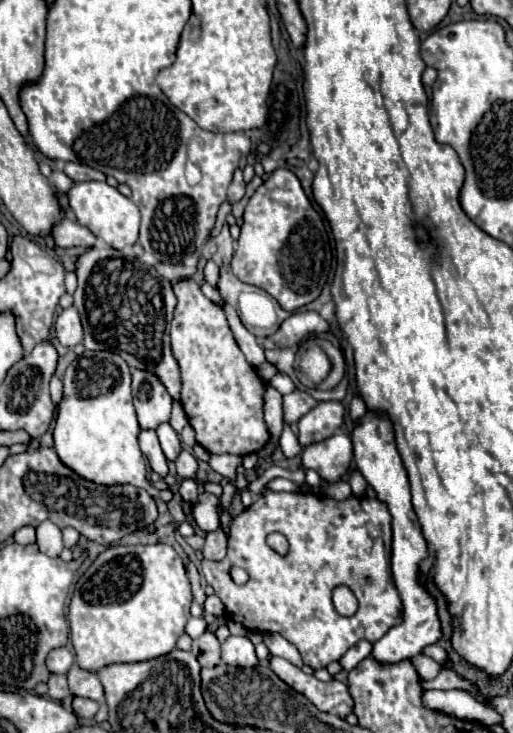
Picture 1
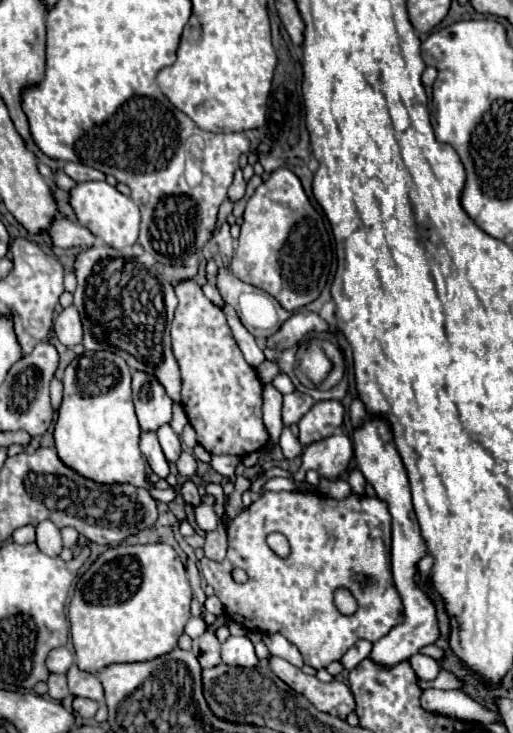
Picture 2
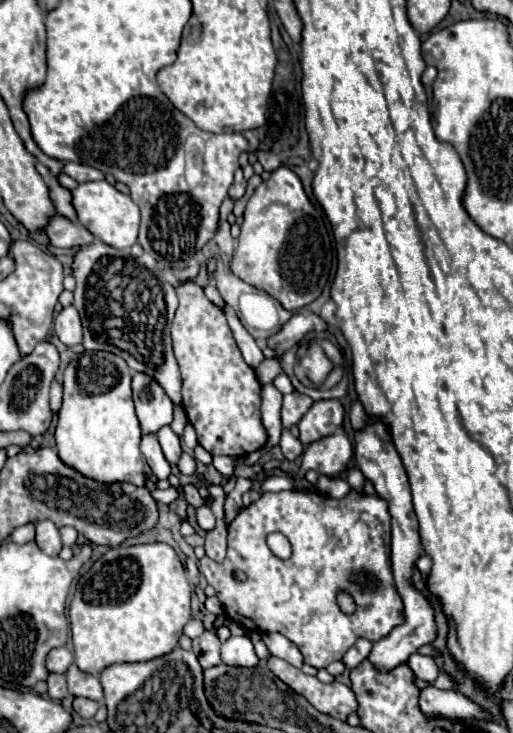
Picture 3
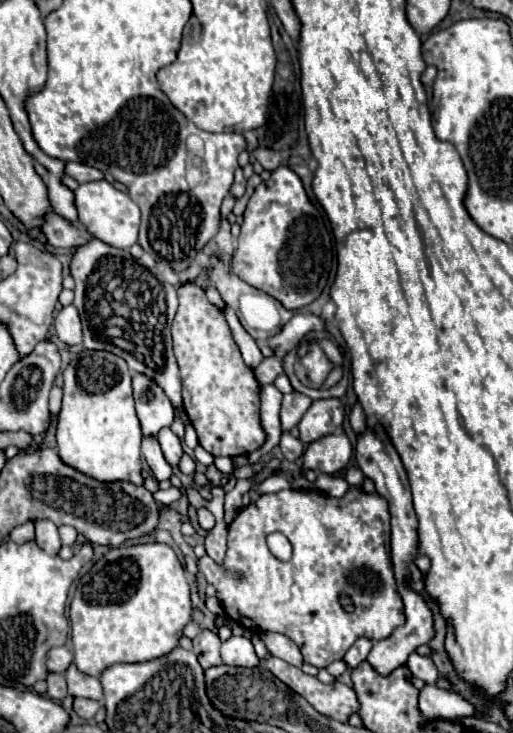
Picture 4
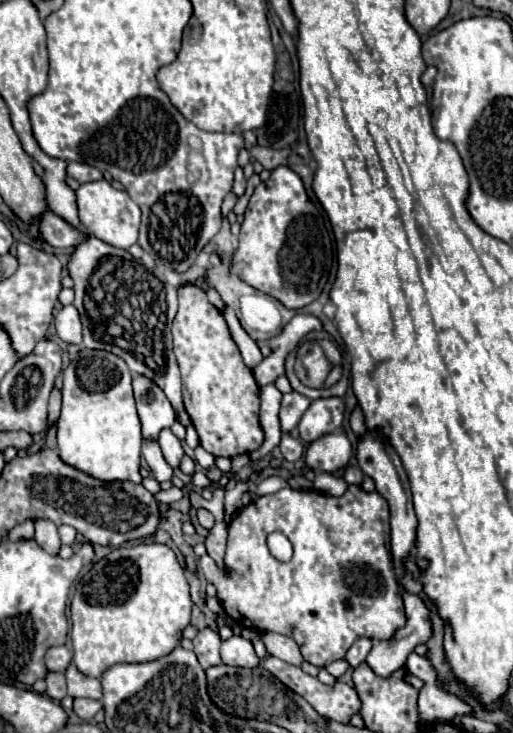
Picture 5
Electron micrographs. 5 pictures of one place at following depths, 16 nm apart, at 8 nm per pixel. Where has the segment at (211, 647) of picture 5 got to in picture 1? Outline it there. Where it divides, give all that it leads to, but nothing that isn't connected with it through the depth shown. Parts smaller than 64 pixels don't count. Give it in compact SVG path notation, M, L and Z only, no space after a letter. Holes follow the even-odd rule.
M204 632L200 638L192 640L192 654L198 658L202 668L214 668L220 660L220 642L214 632Z

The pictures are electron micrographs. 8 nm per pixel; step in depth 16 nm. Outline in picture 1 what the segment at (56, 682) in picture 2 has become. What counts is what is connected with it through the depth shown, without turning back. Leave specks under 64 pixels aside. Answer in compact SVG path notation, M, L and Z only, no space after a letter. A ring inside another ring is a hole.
M50 674L48 688L50 688L50 690L48 690L48 696L54 698L54 700L62 700L62 698L66 698L66 696L70 694L64 674Z

